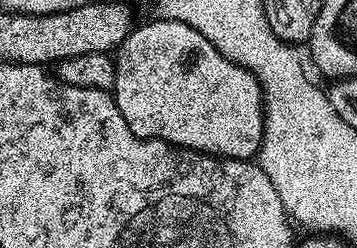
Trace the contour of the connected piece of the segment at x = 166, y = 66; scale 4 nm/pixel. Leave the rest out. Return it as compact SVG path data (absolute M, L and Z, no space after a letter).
M164 18L150 21L144 26L136 25L114 55L113 97L131 131L139 138L160 138L172 146L198 150L201 154L254 159L263 139L263 93L259 81L233 60L221 56L197 28Z

